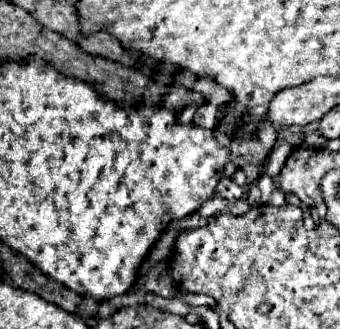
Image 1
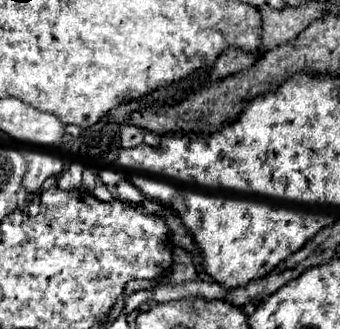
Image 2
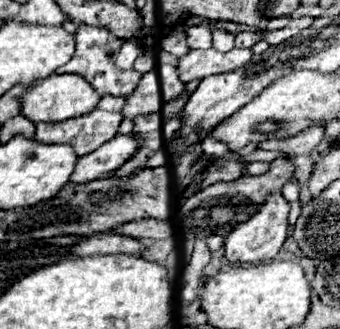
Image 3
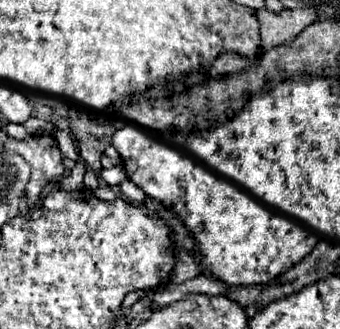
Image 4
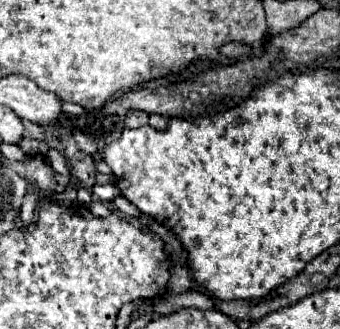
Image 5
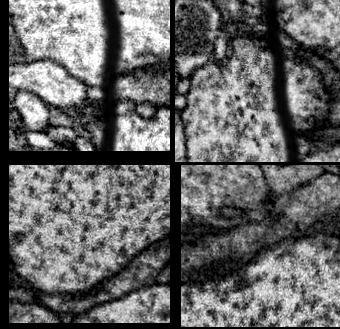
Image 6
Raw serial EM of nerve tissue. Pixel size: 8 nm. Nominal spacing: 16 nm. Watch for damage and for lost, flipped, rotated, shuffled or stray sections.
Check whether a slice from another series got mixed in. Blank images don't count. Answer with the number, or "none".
3

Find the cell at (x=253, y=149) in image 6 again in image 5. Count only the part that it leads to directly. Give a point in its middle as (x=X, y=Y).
(x=56, y=288)

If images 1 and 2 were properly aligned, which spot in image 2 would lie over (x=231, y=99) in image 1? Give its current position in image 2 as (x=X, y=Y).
(x=104, y=119)

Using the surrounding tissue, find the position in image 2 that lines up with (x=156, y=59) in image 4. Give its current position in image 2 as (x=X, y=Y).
(x=155, y=68)

